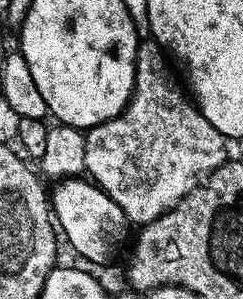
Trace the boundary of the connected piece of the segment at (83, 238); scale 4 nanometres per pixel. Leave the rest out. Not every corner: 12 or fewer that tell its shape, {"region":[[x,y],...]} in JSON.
{"region":[[84,177],[59,180],[51,212],[88,262],[113,261],[132,225]]}

